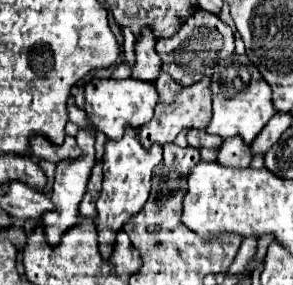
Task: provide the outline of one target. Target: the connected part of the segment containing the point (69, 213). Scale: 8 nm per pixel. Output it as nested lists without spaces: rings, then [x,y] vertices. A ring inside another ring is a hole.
[[[80,130],[78,136],[76,136],[76,142],[78,142],[78,146],[80,146],[80,150],[84,154],[78,160],[56,164],[56,180],[54,180],[54,192],[52,192],[52,202],[54,202],[56,210],[48,212],[48,216],[54,214],[54,222],[52,222],[52,218],[44,218],[44,214],[38,220],[38,226],[42,226],[42,230],[46,234],[46,242],[50,246],[60,244],[62,234],[78,224],[78,204],[80,204],[80,200],[82,200],[82,196],[86,192],[86,182],[88,182],[92,166],[94,166],[94,132]]]

